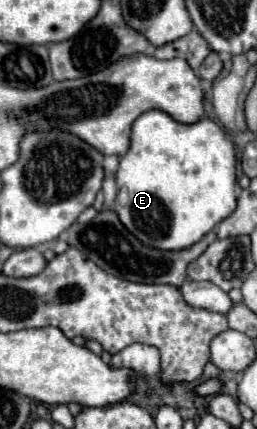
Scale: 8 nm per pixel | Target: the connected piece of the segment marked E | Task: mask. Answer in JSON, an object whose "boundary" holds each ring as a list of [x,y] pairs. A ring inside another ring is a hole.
{"boundary":[[[152,109],[142,113],[132,125],[132,143],[128,153],[120,159],[116,173],[118,197],[114,211],[124,227],[136,235],[142,243],[150,243],[156,249],[180,251],[198,243],[208,231],[212,231],[222,219],[232,215],[236,207],[236,155],[234,143],[212,119],[202,117],[196,123],[178,123],[164,111]]]}

